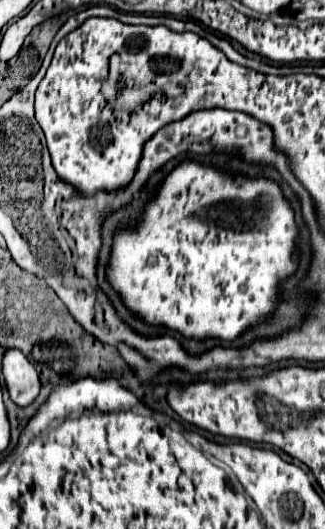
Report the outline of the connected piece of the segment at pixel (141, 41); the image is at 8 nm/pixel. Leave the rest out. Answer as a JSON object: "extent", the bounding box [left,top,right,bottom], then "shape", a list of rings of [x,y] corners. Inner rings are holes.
{"extent":[35,17,279,195],"shape":[[[93,17],[59,41],[47,75],[35,93],[35,117],[47,137],[47,147],[59,177],[75,185],[83,195],[93,195],[97,189],[115,189],[127,185],[137,169],[143,143],[153,137],[157,129],[171,121],[179,121],[193,111],[213,107],[243,111],[255,119],[263,117],[265,101],[279,101],[279,83],[273,77],[277,75],[263,75],[231,63],[217,47],[195,33],[175,33],[161,25],[125,25],[117,19]],[[113,53],[119,53],[121,57],[121,85],[135,89],[147,85],[143,103],[135,109],[115,109],[101,93],[101,85],[109,75],[109,57]]]}

